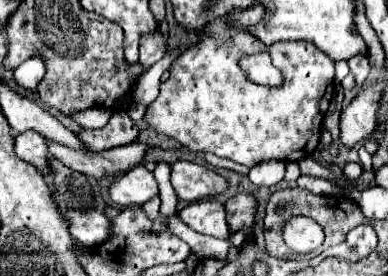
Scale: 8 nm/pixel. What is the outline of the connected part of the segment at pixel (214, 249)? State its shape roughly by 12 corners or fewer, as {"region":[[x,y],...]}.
{"region":[[177,215],[171,233],[183,239],[199,259],[225,259],[231,245],[241,245],[253,227],[229,239],[199,235]]}

